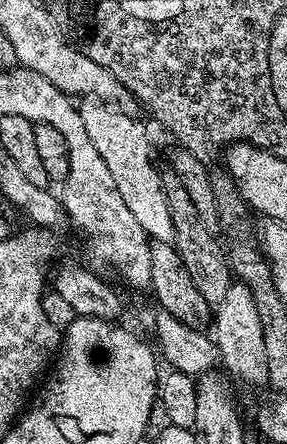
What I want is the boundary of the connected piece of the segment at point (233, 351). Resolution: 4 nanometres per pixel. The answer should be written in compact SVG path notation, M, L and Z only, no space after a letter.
M231 283L224 303L220 303L212 313L212 340L220 365L238 381L246 385L266 385L268 365L264 363L264 333L260 327L260 317L256 315L256 303L252 291L241 283Z

